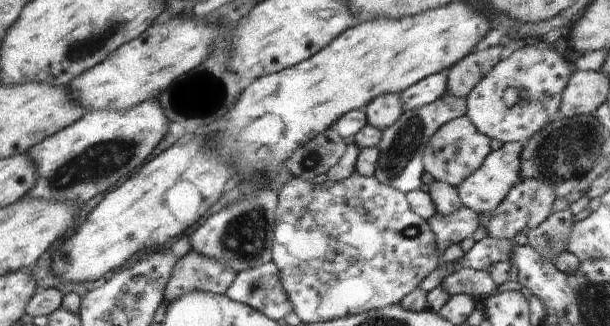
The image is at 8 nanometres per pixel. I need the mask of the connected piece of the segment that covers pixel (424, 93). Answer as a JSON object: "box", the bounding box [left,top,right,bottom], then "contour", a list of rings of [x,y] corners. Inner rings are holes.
{"box":[399,70,448,111],"contour":[[[446,70],[440,71],[403,90],[399,94],[403,109],[409,111],[422,108],[444,96],[448,86],[447,74]]]}

